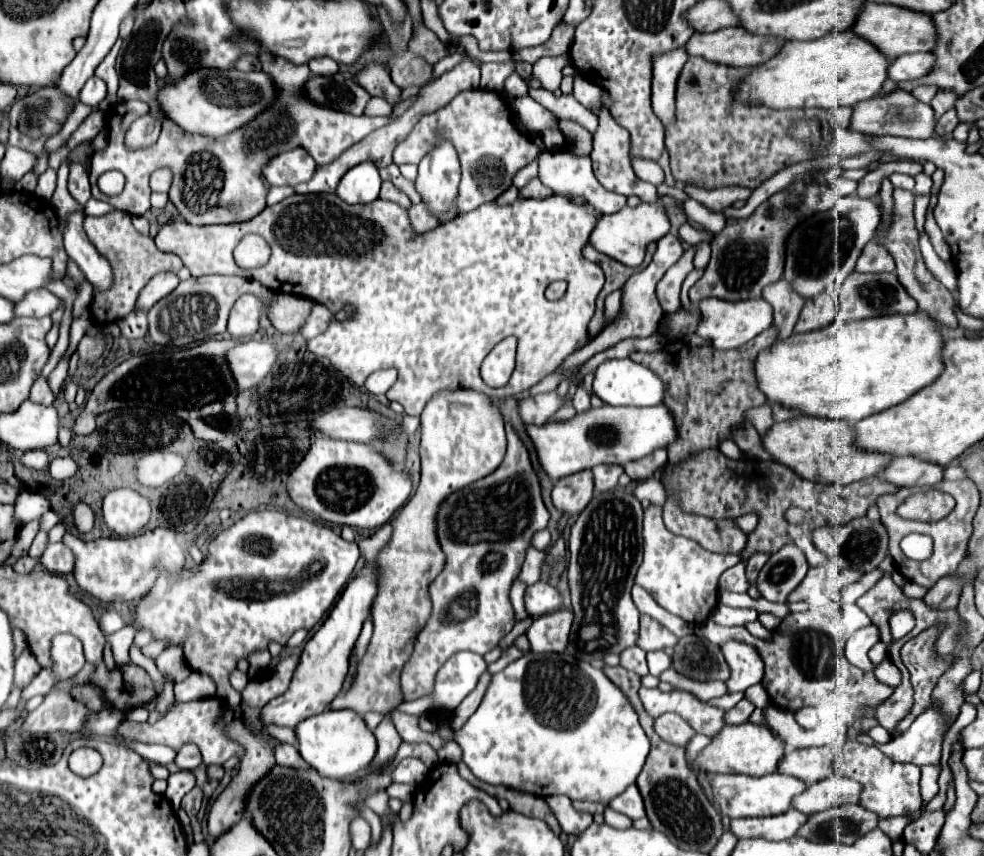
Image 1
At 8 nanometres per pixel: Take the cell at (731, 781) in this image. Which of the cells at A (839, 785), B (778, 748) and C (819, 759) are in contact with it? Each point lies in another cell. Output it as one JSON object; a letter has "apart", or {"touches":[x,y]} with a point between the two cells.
{"A":{"touches":[796,795]},"B":{"touches":[745,774]},"C":{"touches":[792,777]}}

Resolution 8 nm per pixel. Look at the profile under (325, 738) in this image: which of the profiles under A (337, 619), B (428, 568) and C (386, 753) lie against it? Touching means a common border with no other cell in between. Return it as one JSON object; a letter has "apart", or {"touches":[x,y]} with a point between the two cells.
{"A":{"touches":[309,717]},"B":{"touches":[346,708]},"C":{"touches":[376,745]}}

